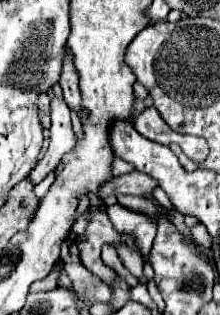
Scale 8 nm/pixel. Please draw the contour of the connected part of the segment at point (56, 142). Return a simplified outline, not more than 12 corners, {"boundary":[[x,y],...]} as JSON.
{"boundary":[[52,97],[50,145],[30,173],[40,183],[76,145],[70,109]]}

